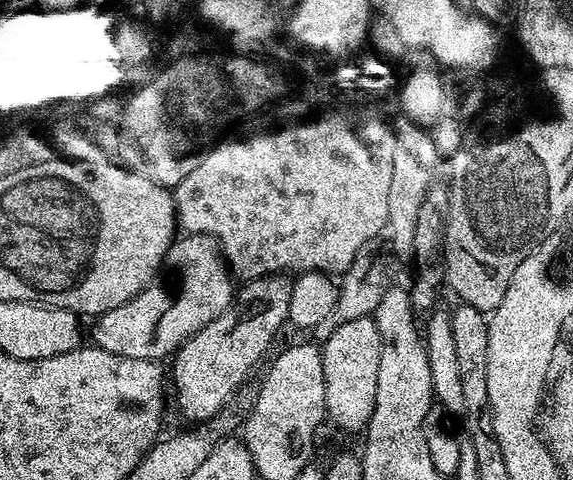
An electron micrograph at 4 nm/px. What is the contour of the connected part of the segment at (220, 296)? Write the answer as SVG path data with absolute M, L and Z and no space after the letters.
M183 234L168 249L166 261L153 283L136 293L132 301L124 301L124 305L116 305L116 309L93 320L93 346L120 357L165 360L165 355L173 356L184 341L230 308L236 298L233 285L217 243L209 235Z

